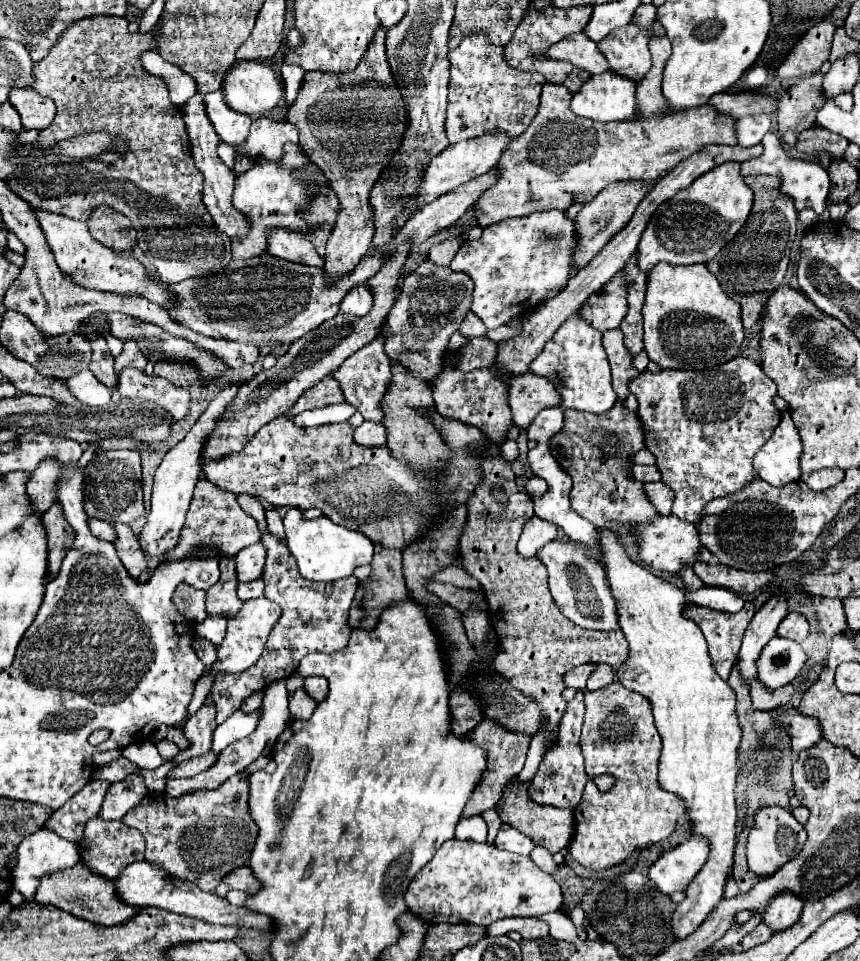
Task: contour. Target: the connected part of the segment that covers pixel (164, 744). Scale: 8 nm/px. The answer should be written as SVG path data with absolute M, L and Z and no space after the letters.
M168 740L158 742L158 744L156 744L156 748L158 748L160 756L164 756L164 758L174 758L174 756L180 752L180 750L178 750L178 746L176 746L174 742L168 742Z

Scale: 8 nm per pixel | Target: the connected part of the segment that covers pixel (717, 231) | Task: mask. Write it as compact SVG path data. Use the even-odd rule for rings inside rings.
M720 164L720 168L706 172L692 186L658 206L638 244L638 268L648 274L662 260L670 264L710 262L738 234L750 214L750 208L752 190L740 176L740 164Z

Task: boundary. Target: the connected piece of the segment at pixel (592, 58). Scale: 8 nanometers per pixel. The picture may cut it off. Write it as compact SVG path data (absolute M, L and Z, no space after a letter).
M576 32L572 36L566 36L564 40L556 42L552 48L548 48L544 52L546 58L554 58L554 60L568 60L574 66L594 74L602 74L608 72L608 62L604 58L604 54L598 50L596 42L592 42L584 32Z

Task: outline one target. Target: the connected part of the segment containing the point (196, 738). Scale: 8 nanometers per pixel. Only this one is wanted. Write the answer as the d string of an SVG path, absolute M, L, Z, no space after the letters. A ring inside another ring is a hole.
M202 706L184 726L182 732L186 736L186 740L190 742L188 750L180 752L174 760L176 762L184 762L190 760L194 756L202 756L206 752L212 750L212 732L216 730L216 708L208 708Z

